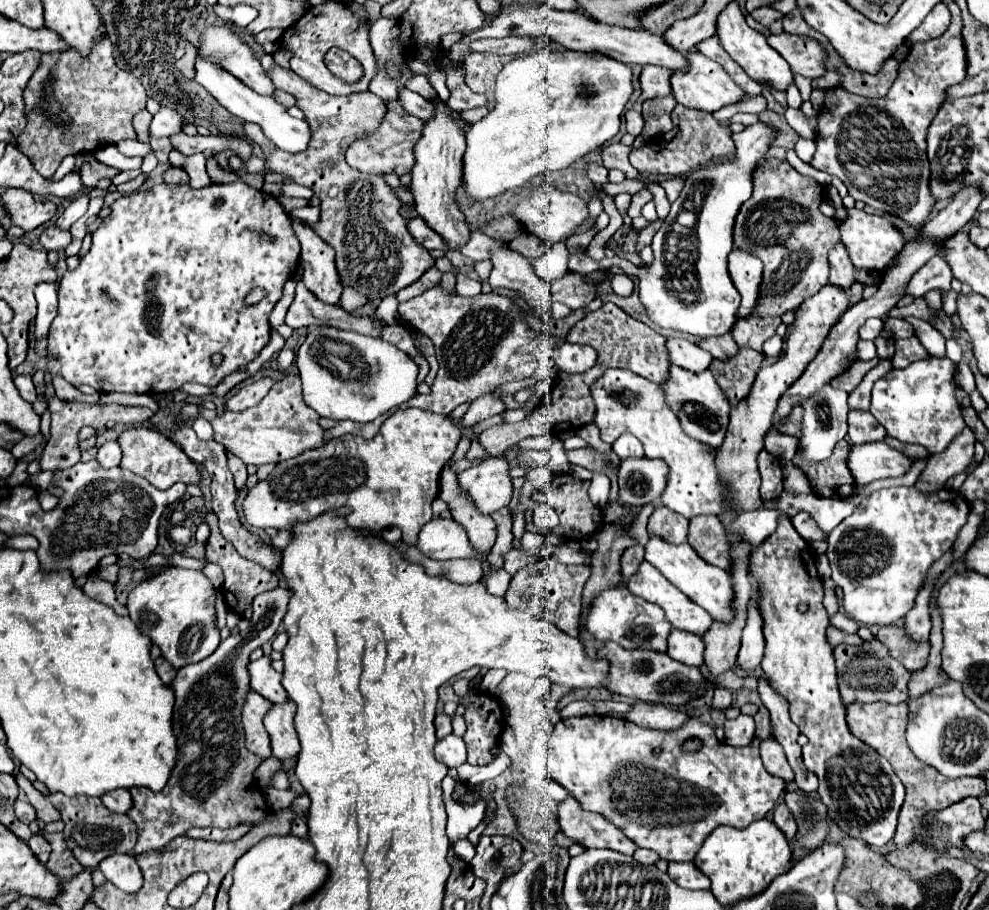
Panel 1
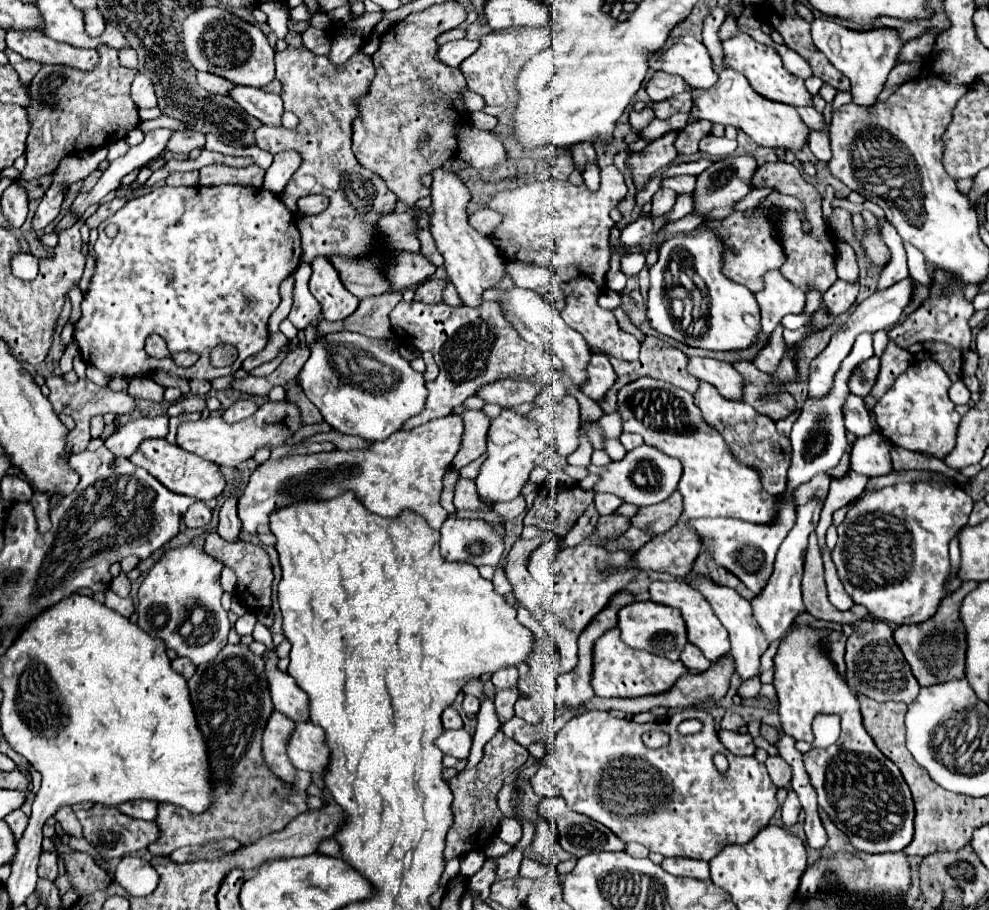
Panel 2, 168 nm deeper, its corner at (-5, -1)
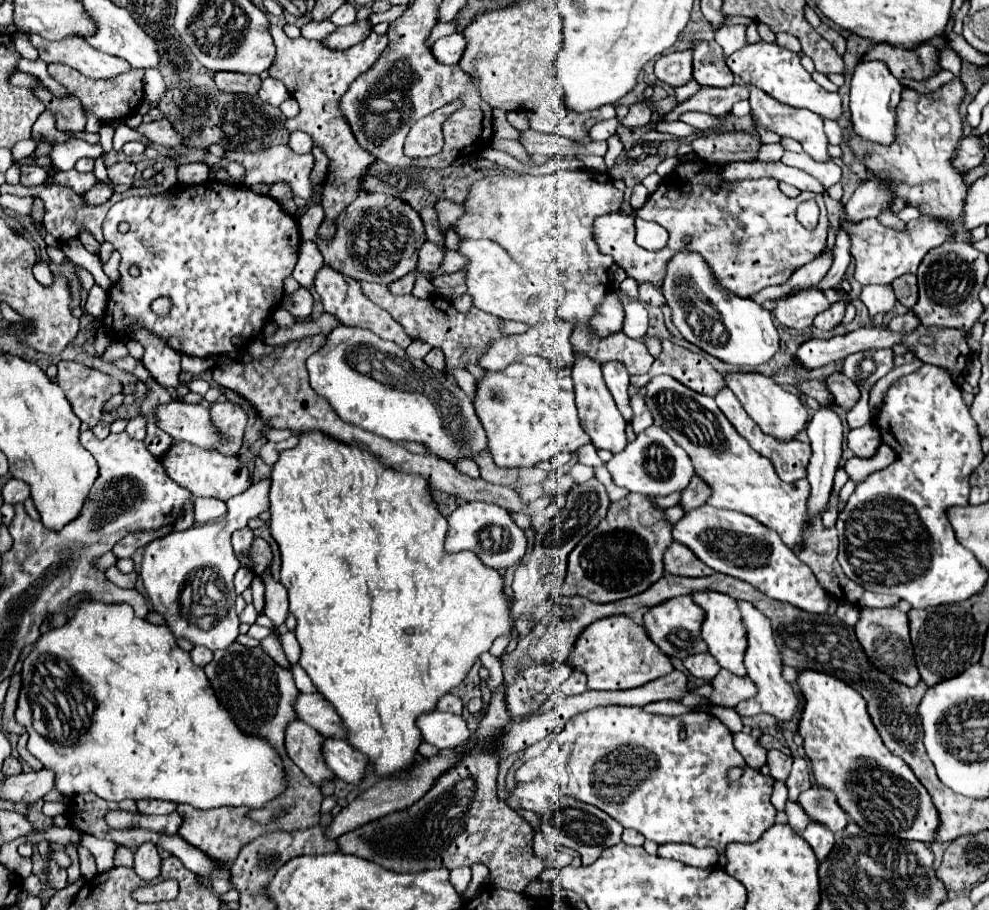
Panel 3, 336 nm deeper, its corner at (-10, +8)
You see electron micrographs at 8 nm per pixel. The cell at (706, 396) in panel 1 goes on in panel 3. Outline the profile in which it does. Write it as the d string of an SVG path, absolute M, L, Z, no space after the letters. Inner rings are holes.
M722 387L722 389L716 393L714 399L716 399L718 409L720 409L720 411L726 415L726 419L734 425L734 429L750 443L750 447L752 447L754 451L758 451L760 455L768 457L768 459L774 463L776 473L778 473L778 477L780 477L782 481L792 483L792 481L796 481L796 479L806 477L806 463L808 463L808 459L810 459L810 443L802 443L802 441L798 441L798 439L780 441L780 439L774 439L772 435L766 435L766 433L750 419L750 415L742 409L740 401L736 399L736 395L734 395L730 389L726 389L726 387Z

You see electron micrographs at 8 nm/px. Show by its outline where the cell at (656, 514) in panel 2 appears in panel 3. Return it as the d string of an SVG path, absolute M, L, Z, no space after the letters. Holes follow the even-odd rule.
M692 477L690 485L682 491L680 507L684 509L684 513L688 513L688 511L704 505L706 503L706 495L710 495L710 489L698 477Z

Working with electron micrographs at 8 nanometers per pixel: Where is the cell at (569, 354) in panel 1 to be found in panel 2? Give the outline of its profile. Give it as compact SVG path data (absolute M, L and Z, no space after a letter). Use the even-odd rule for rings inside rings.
M593 354L591 356L591 364L589 364L589 370L587 370L587 376L589 376L589 382L585 384L583 388L583 394L587 394L589 398L601 402L605 398L605 394L609 392L609 388L615 384L617 380L617 374L609 362L607 356L601 356L601 354Z

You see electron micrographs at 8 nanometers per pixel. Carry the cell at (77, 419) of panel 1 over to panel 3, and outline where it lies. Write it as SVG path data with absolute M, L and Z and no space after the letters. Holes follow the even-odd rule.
M58 361L58 385L88 429L94 429L96 421L100 421L102 405L112 395L122 393L118 379L74 361Z

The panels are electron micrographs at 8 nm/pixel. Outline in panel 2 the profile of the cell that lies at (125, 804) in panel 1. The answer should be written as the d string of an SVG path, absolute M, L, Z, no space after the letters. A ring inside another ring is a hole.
M133 800L133 802L125 802L119 806L119 810L131 818L141 818L141 820L155 820L157 818L157 802L151 800Z

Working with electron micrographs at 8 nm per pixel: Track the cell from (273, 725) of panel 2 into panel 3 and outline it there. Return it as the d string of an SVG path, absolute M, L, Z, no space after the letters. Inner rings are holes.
M294 719L286 727L284 747L288 757L302 769L302 773L316 785L320 785L324 779L332 779L334 773L322 763L322 757L318 755L318 747L322 745L322 735L314 731L314 727L302 723L300 719Z

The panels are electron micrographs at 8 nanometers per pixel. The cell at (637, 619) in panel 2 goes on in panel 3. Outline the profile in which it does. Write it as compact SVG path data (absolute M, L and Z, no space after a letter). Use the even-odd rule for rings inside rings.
M684 595L672 597L656 607L650 607L642 617L646 635L652 639L652 643L658 645L662 653L666 653L670 657L678 657L678 659L686 659L688 655L706 651L706 643L700 639L702 619L704 619L702 609L688 595L686 597Z

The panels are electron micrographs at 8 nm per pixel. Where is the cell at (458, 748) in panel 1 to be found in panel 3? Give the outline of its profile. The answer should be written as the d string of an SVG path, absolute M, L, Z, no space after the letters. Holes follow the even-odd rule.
M442 711L422 715L418 719L418 727L424 735L424 741L432 743L438 749L456 749L470 737L468 725L460 715Z

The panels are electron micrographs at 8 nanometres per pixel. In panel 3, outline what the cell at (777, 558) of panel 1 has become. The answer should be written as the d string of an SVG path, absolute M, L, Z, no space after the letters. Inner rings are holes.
M804 669L796 677L796 685L804 697L804 709L798 723L798 733L804 739L806 757L812 763L814 781L820 789L828 789L836 795L836 803L844 809L844 813L858 823L870 835L886 835L898 839L914 839L914 841L934 841L934 831L938 827L938 813L932 807L930 795L924 791L924 785L916 779L912 769L896 755L892 755L882 743L872 719L866 711L864 697L854 691L848 683L820 673Z

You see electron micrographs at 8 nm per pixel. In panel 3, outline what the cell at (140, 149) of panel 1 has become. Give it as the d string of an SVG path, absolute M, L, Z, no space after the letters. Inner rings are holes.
M72 139L68 143L52 143L50 157L58 169L68 171L68 169L75 167L80 158L88 157L89 153L94 153L94 157L105 155L100 143L88 143L84 139Z

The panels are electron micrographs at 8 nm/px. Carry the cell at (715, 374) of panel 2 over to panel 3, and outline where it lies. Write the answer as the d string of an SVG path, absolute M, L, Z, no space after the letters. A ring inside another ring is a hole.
M750 371L750 373L726 373L724 375L724 383L738 397L738 401L742 403L746 413L768 435L774 435L778 439L792 439L798 431L804 429L806 419L808 419L806 407L800 403L798 395L784 391L770 377L766 377L762 373L754 373L754 371Z

